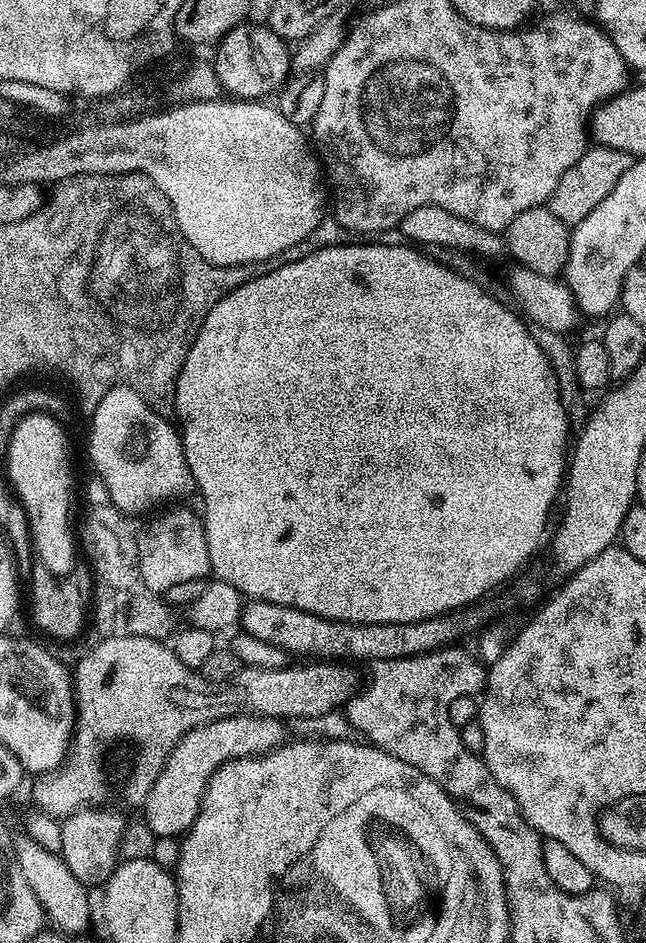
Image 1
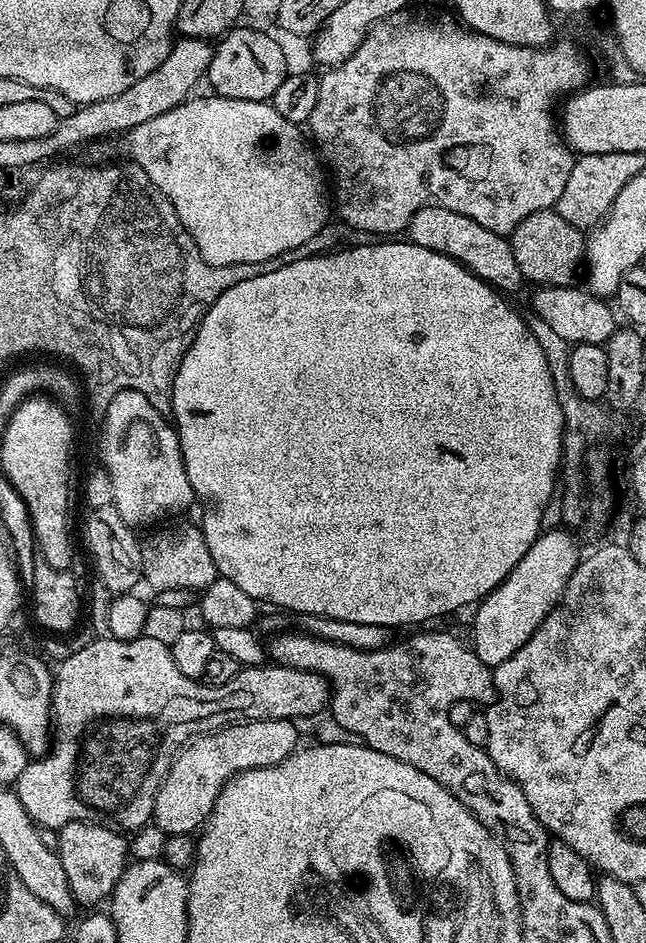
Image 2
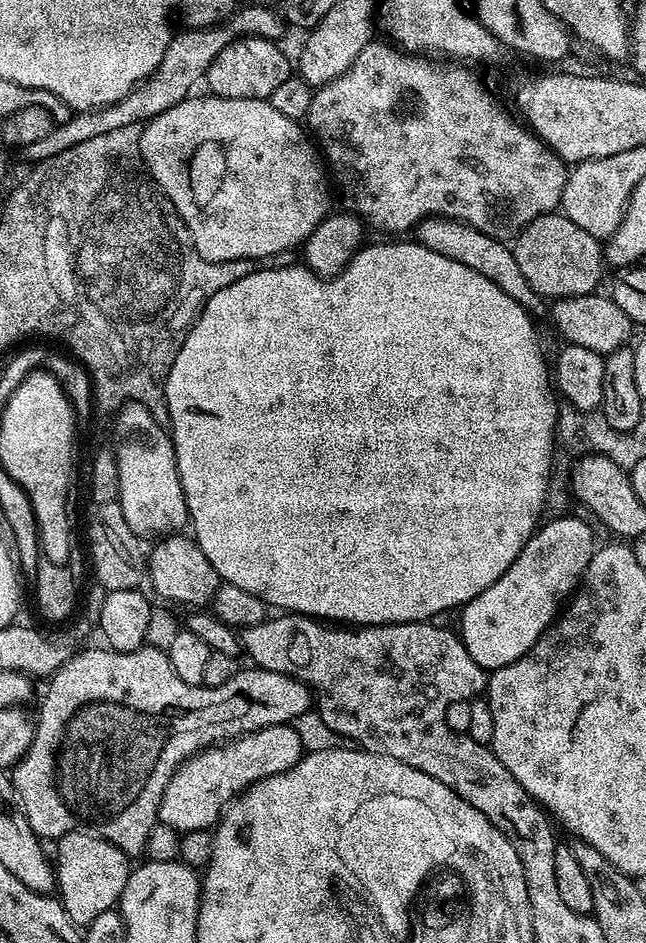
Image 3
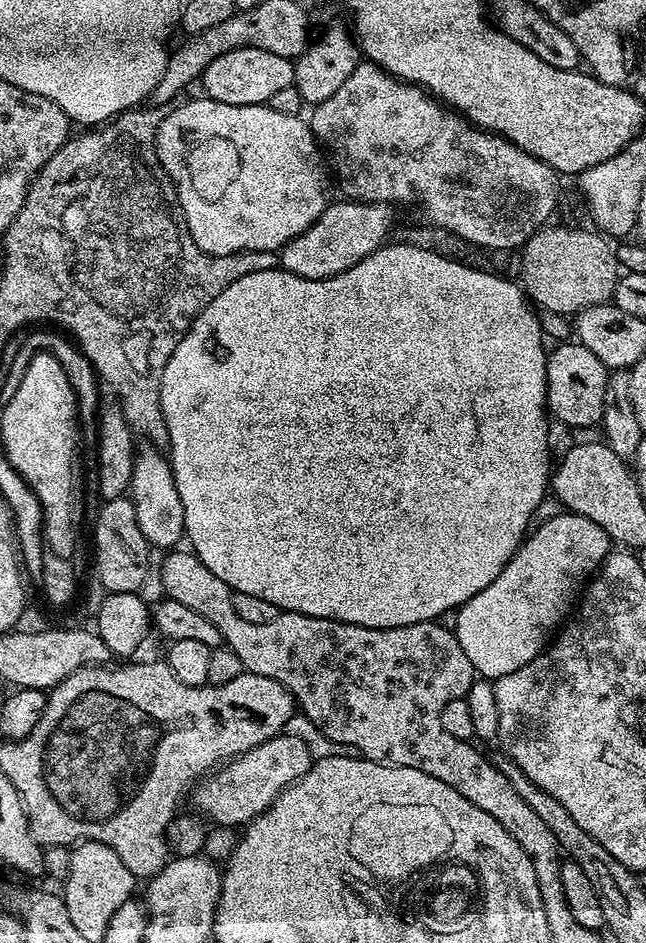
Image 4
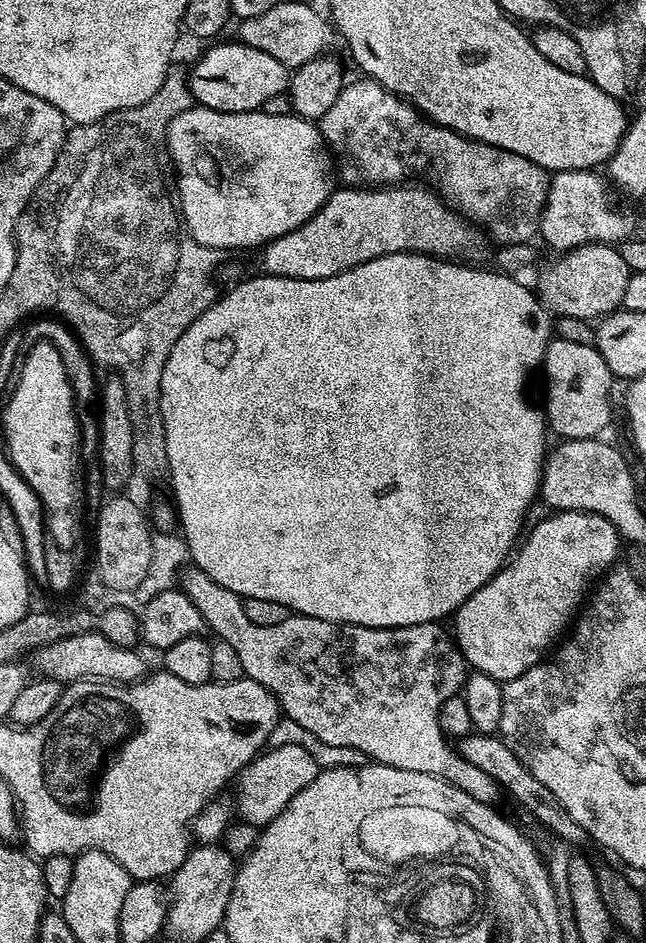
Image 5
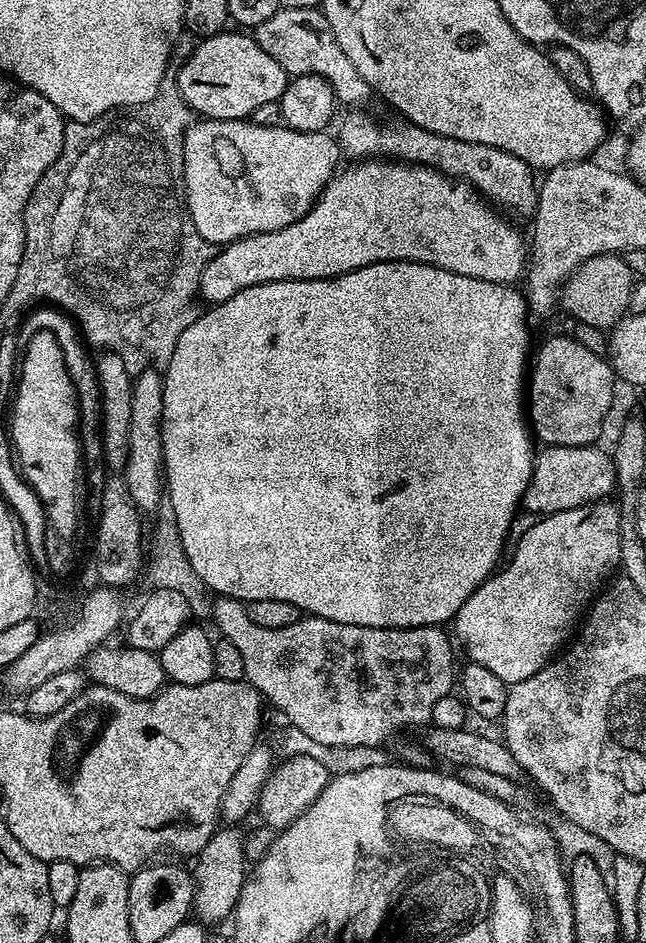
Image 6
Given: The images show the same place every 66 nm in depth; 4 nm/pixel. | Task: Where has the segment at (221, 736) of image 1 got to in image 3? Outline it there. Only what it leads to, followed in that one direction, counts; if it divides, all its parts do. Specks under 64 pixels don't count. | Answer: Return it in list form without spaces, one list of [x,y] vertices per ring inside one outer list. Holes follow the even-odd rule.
[[[291,724],[266,726],[262,730],[254,730],[245,736],[238,736],[235,740],[224,740],[203,748],[200,752],[194,753],[173,774],[162,796],[159,823],[170,826],[181,834],[203,828],[211,829],[219,821],[224,809],[241,792],[245,792],[250,785],[258,783],[259,780],[265,780],[274,774],[282,774],[290,770],[290,766],[297,764],[304,753],[302,738],[298,738],[298,730],[294,730]]]

